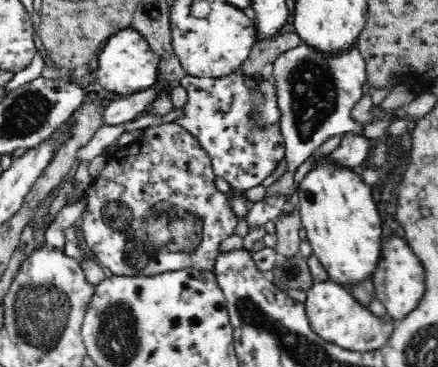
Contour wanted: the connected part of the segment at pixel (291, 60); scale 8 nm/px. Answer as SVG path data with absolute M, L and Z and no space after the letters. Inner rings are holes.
M303 42L295 48L288 49L278 55L272 65L272 79L274 79L274 90L276 90L276 104L280 110L280 132L284 138L285 161L287 171L272 185L266 188L266 197L262 201L252 205L252 211L247 214L249 226L264 226L268 221L276 221L285 211L284 203L297 191L294 177L300 165L308 157L319 150L322 143L326 143L334 135L352 132L358 136L364 136L364 123L357 122L350 116L352 109L363 95L363 85L367 83L366 64L363 55L356 45L345 48L341 52L320 52L311 45Z

